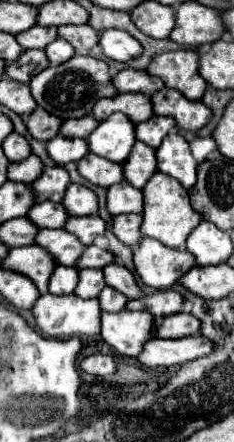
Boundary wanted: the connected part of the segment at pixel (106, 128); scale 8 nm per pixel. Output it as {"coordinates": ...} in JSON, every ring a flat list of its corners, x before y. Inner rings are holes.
{"coordinates":[[114,112,110,118,98,124,94,134,90,134,86,142,90,146,90,152,122,164,134,148,136,126,126,114]]}

